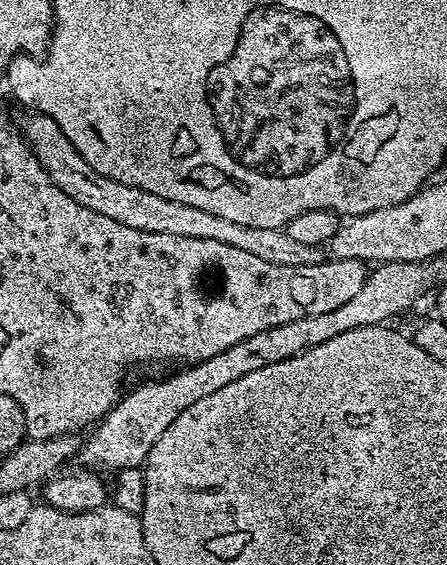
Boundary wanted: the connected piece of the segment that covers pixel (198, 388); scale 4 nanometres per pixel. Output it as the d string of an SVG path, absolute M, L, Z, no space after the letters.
M282 325L262 329L262 333L254 333L254 337L246 337L246 341L238 341L238 345L230 345L230 349L223 350L221 354L215 357L181 368L180 372L162 379L158 383L148 383L136 388L129 394L127 392L112 407L110 413L105 415L95 426L95 429L91 432L91 434L93 433L92 437L90 439L88 437L83 442L82 448L76 456L77 464L87 470L103 471L102 469L106 469L112 471L112 473L143 466L147 462L150 449L157 443L158 437L173 423L178 414L194 405L195 401L200 401L202 397L216 393L223 386L230 385L231 382L254 372L255 369L265 368L266 365L277 364L278 361L288 360L290 357L298 355L299 348L292 347L292 342L296 339L296 335L292 331L295 330L291 326L283 327Z

